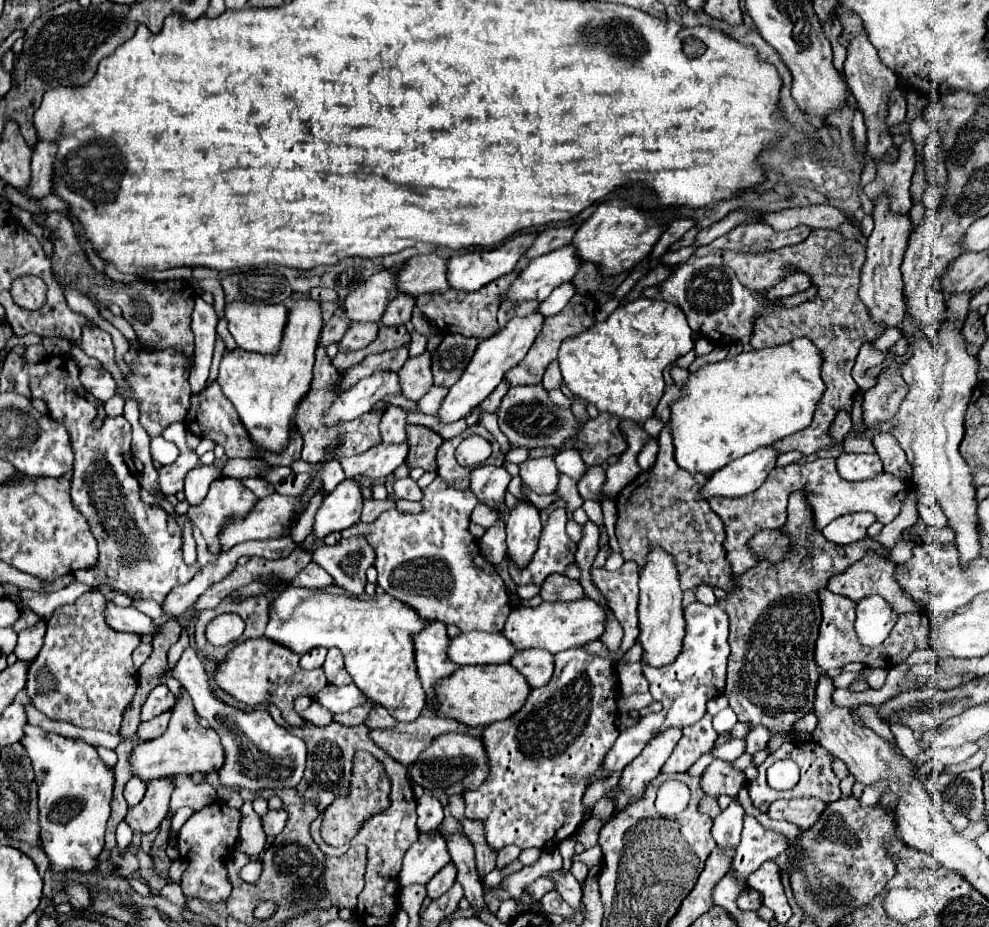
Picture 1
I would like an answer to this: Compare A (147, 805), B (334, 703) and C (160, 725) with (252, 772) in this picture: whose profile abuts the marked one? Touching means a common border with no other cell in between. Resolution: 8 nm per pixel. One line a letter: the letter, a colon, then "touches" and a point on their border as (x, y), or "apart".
A: apart
B: apart
C: apart

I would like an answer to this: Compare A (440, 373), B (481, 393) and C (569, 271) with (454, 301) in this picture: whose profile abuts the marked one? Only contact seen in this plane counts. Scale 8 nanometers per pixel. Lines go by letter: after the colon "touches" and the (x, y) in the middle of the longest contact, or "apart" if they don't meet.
A: touches (462, 335)
B: touches (487, 337)
C: touches (508, 288)

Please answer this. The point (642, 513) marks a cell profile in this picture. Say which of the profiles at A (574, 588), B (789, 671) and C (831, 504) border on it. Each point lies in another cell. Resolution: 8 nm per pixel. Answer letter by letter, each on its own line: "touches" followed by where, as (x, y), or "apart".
A: apart
B: touches (736, 584)
C: touches (724, 538)

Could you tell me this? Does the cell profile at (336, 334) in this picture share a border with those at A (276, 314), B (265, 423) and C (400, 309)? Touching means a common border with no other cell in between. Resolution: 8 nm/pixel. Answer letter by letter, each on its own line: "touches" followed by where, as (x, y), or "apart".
A: apart
B: touches (320, 334)
C: apart

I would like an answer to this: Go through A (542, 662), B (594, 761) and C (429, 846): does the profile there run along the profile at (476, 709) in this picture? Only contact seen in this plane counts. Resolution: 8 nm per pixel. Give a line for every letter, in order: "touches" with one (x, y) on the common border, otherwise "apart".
A: touches (521, 674)
B: touches (512, 714)
C: apart

